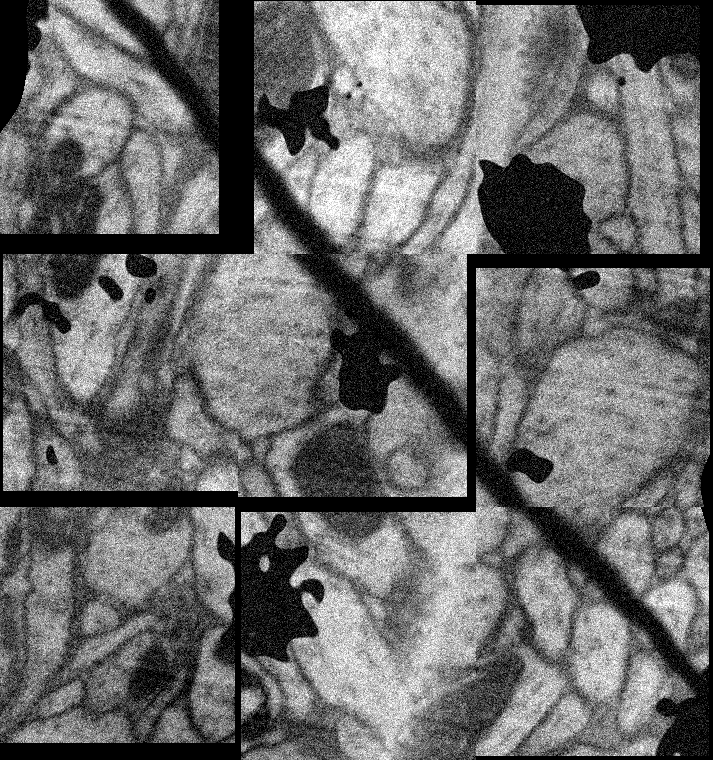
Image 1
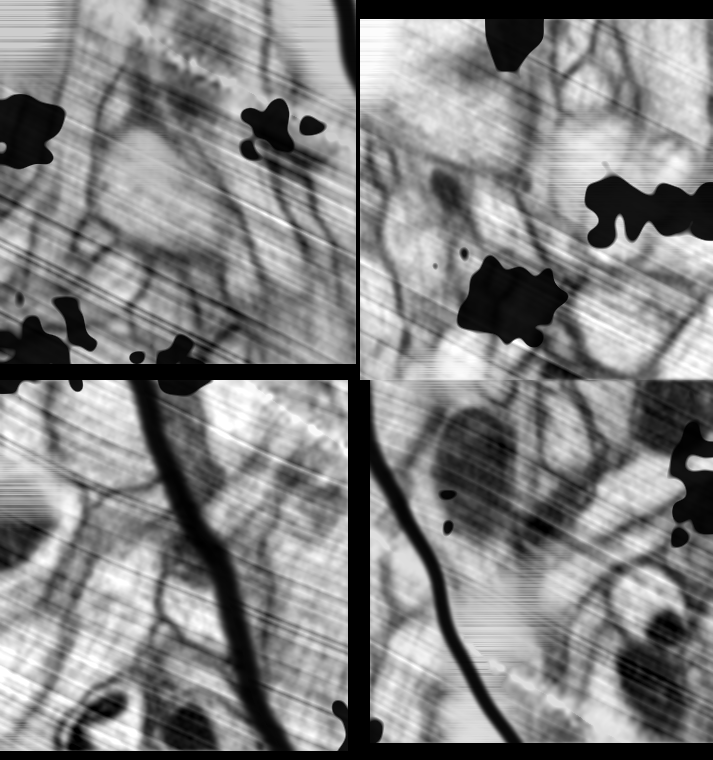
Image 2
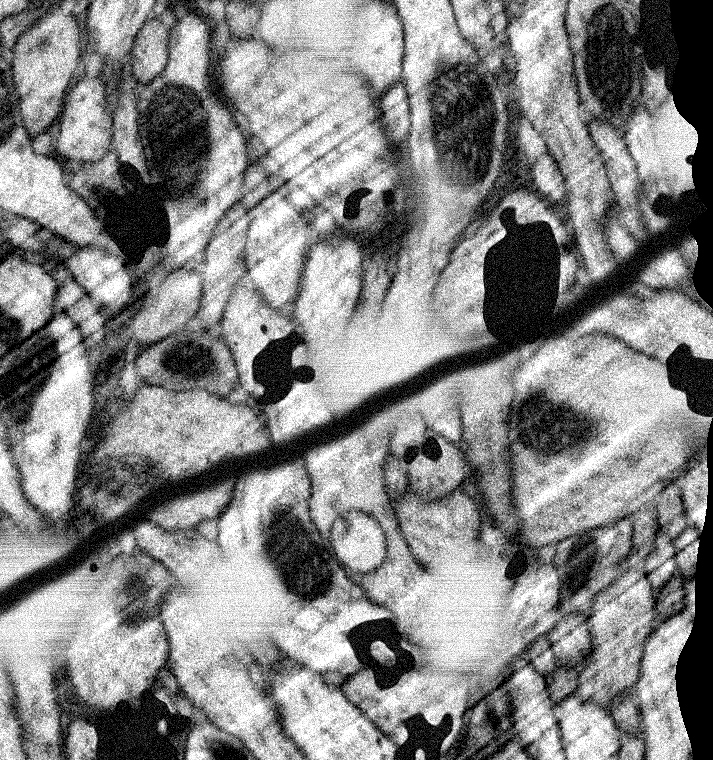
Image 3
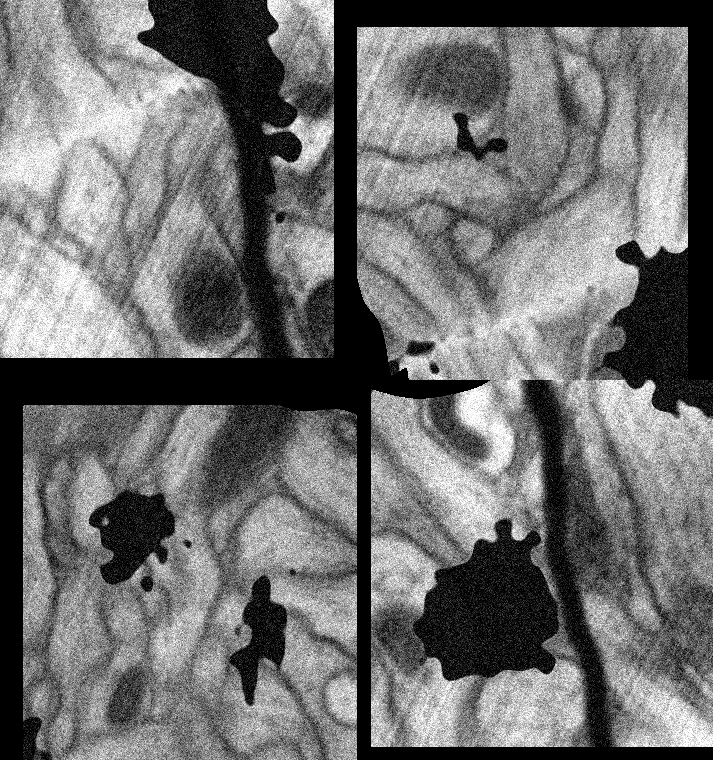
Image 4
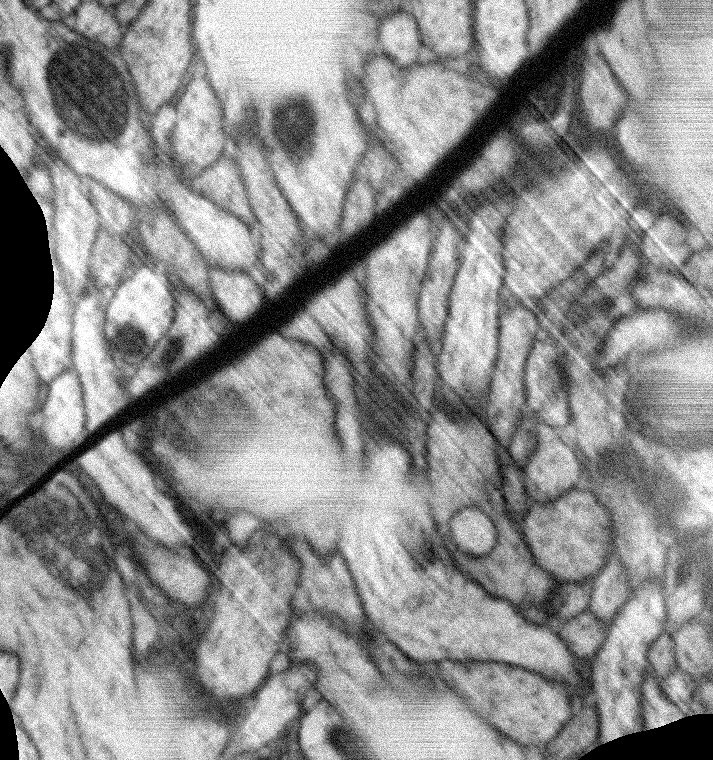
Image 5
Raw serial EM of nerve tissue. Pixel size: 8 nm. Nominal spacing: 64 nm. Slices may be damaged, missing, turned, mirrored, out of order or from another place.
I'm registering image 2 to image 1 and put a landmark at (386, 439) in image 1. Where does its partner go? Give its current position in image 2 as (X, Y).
(695, 138)

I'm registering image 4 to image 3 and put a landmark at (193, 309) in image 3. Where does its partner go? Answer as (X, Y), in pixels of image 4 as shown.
(178, 130)

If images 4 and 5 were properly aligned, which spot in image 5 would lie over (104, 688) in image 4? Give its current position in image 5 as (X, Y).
(712, 567)

